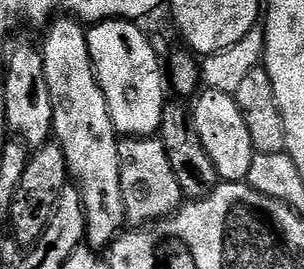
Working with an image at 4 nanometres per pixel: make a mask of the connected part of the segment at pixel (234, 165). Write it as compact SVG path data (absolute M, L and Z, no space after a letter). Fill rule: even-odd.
M207 88L198 93L195 102L193 119L197 126L197 134L201 134L201 143L205 146L205 150L209 150L209 158L213 158L213 166L217 166L220 181L228 184L246 181L249 166L253 166L256 150L249 126L246 125L245 114L241 112L241 106L235 101L234 95Z

